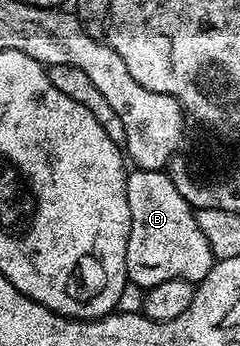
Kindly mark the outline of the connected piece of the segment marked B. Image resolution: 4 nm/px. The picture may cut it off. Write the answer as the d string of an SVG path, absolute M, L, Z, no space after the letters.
M129 170L126 201L130 205L130 241L126 245L128 282L137 283L141 289L162 285L162 281L171 279L184 279L187 283L199 285L206 277L206 273L210 273L214 262L210 241L206 241L206 233L202 233L198 225L196 211L188 204L186 197L182 197L182 193L174 189L174 181L170 181L167 170Z

